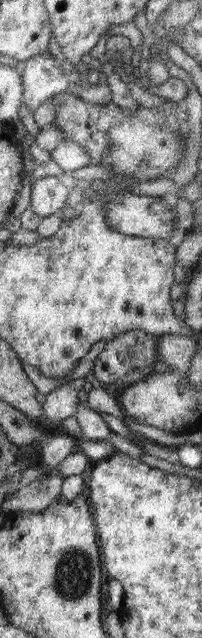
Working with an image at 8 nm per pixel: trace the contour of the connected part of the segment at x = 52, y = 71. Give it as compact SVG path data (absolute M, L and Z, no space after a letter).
M46 52L21 63L23 103L31 109L32 115L48 98L73 90L76 81L80 83L76 72L63 72L55 60L50 52Z

